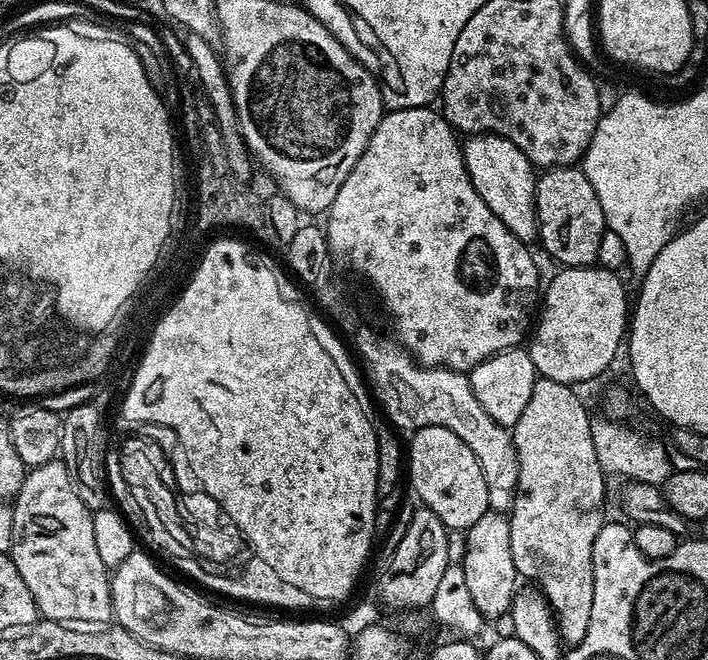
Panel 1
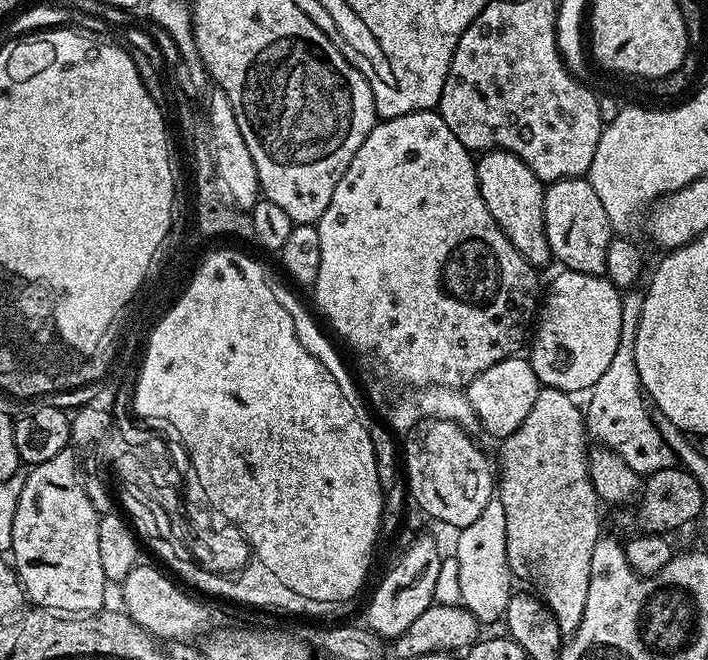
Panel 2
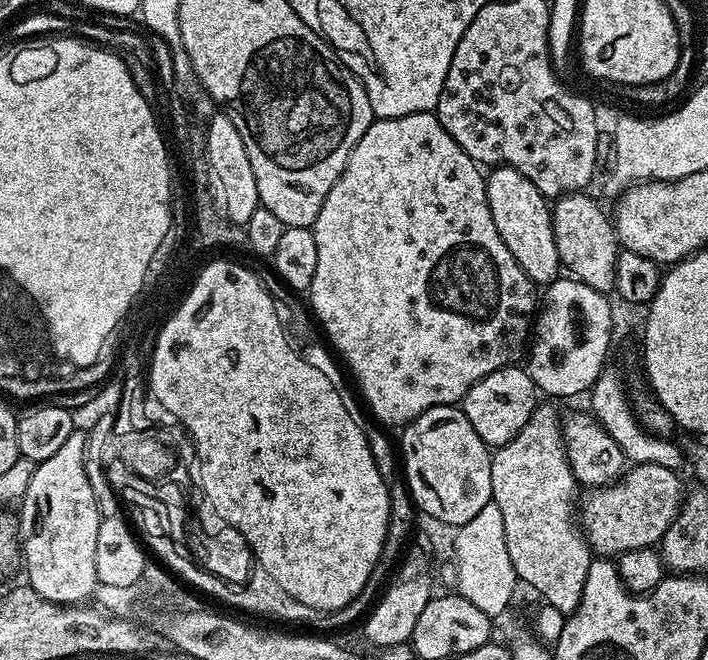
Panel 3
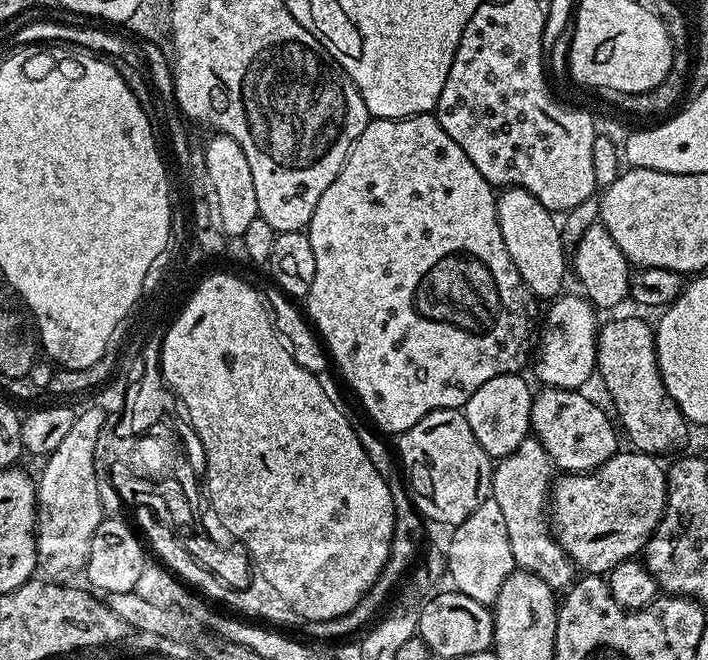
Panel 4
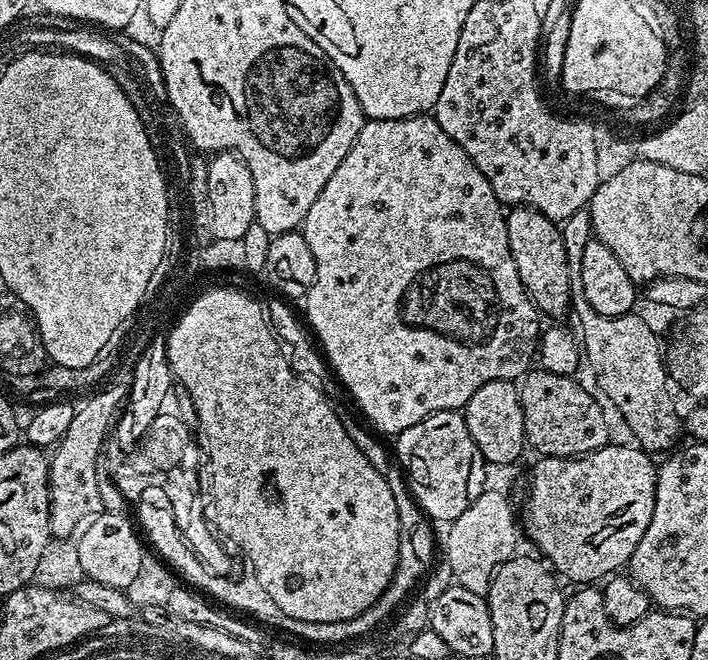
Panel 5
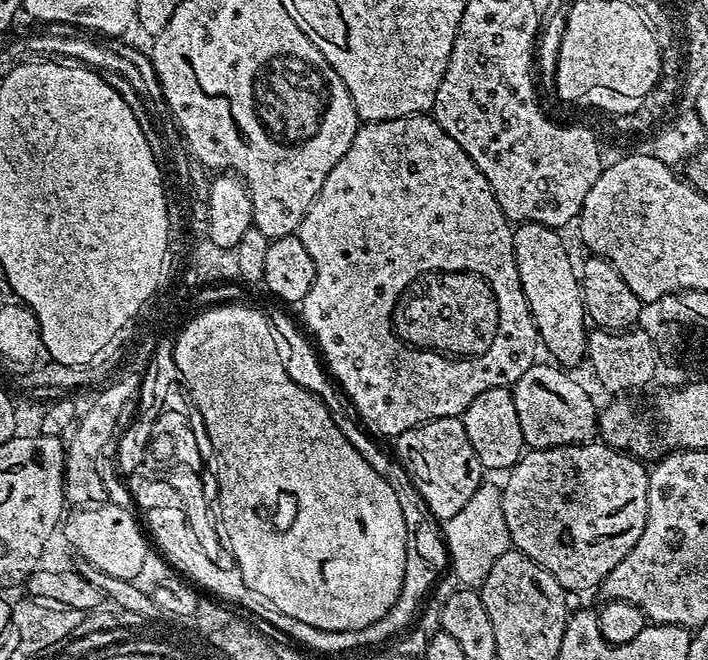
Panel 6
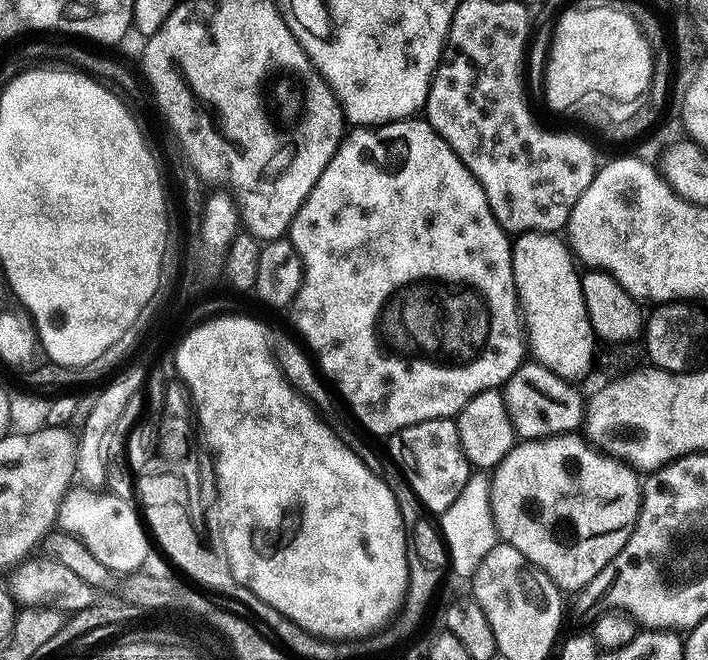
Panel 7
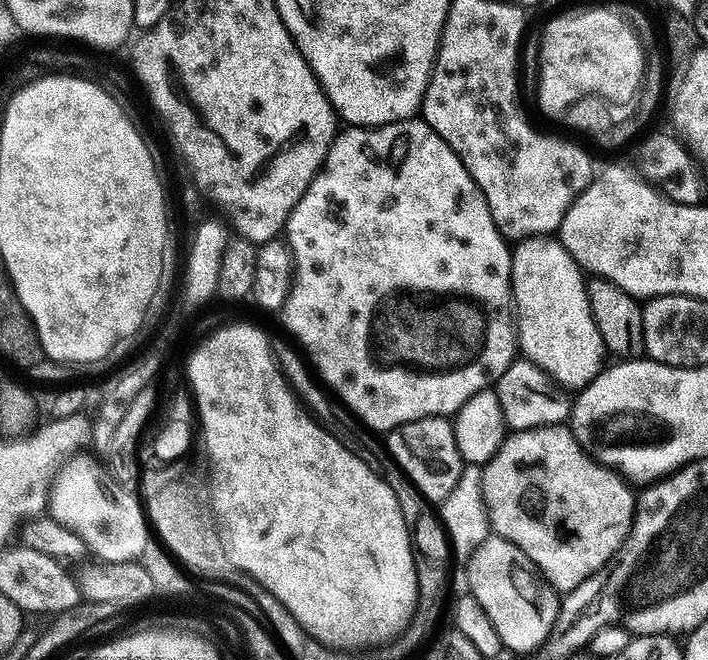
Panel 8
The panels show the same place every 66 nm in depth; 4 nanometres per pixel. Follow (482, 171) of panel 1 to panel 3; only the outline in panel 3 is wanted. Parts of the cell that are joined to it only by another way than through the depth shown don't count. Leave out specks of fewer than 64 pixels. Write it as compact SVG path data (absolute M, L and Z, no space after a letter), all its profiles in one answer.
M496 166L487 173L488 205L494 218L494 226L498 226L498 234L502 234L502 242L506 242L506 250L514 254L518 266L532 283L547 286L561 275L562 265L558 246L552 229L552 209L549 197L543 196L526 178L526 174L518 174L518 170L507 166Z

